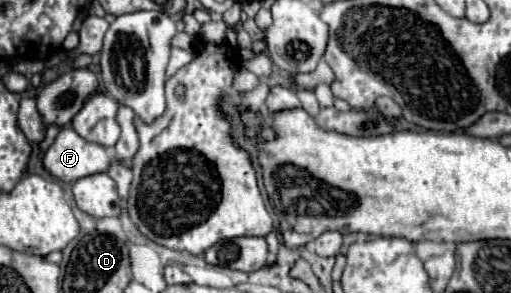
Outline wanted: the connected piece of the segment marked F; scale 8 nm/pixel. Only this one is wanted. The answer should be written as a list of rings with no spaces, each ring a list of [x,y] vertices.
[[[63,127],[43,155],[43,167],[55,179],[67,183],[107,171],[109,163],[111,157],[105,147],[85,141],[71,127]]]

